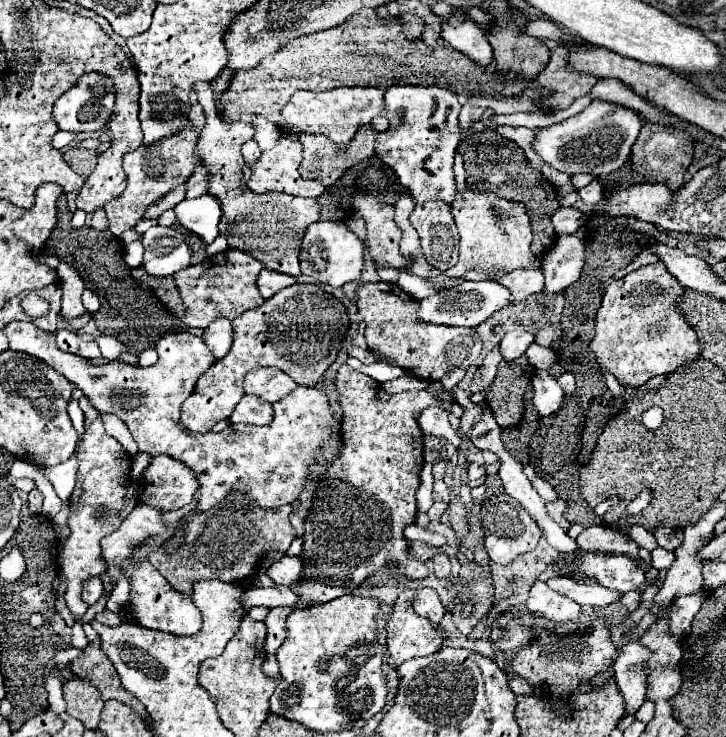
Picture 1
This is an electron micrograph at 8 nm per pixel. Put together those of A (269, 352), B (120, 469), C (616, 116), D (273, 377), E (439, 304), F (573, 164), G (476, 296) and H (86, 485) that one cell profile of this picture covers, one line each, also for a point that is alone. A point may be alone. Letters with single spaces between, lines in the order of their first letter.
A
B H
C F
D
E G

